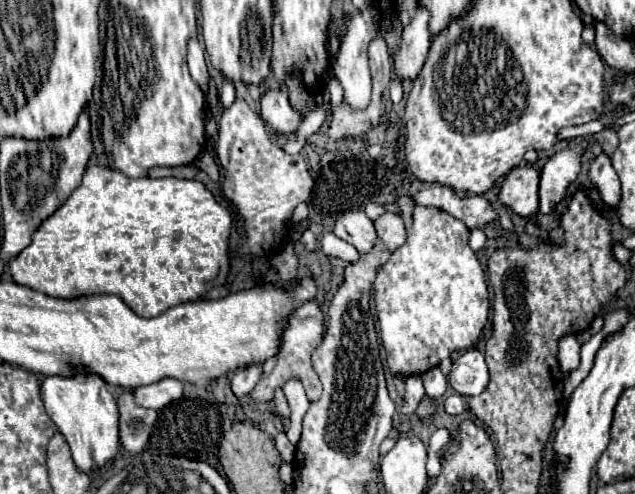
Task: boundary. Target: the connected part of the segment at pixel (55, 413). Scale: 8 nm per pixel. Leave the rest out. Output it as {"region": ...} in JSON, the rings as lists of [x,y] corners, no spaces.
{"region":[[[75,371],[71,377],[49,375],[39,387],[47,415],[67,437],[73,459],[81,471],[99,471],[119,455],[119,413],[107,383],[95,373]]]}

